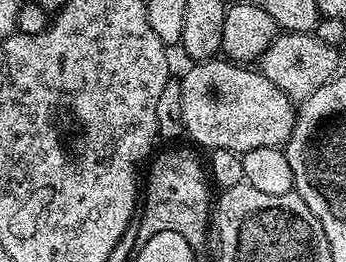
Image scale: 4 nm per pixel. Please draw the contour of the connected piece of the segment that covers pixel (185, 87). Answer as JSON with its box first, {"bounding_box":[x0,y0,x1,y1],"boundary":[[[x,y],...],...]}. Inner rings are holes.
{"bounding_box":[180,59,297,154],"boundary":[[[228,59],[198,61],[188,67],[185,77],[180,78],[183,123],[194,146],[242,154],[255,147],[281,147],[289,140],[297,122],[294,98],[279,91],[256,68],[242,67]]]}

